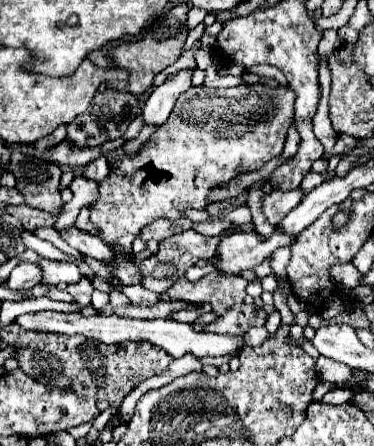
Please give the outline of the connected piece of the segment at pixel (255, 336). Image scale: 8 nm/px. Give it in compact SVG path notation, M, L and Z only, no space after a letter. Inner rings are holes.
M251 327L247 333L245 333L245 342L249 346L259 346L266 341L269 336L269 332L263 327Z

